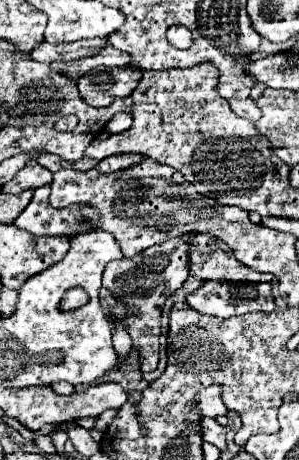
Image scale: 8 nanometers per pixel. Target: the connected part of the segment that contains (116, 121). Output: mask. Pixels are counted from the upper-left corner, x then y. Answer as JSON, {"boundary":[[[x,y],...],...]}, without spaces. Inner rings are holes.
{"boundary":[[[119,113],[119,115],[115,115],[107,123],[107,131],[111,131],[111,133],[123,133],[123,131],[127,131],[131,127],[131,123],[133,123],[133,117],[129,113]]]}

